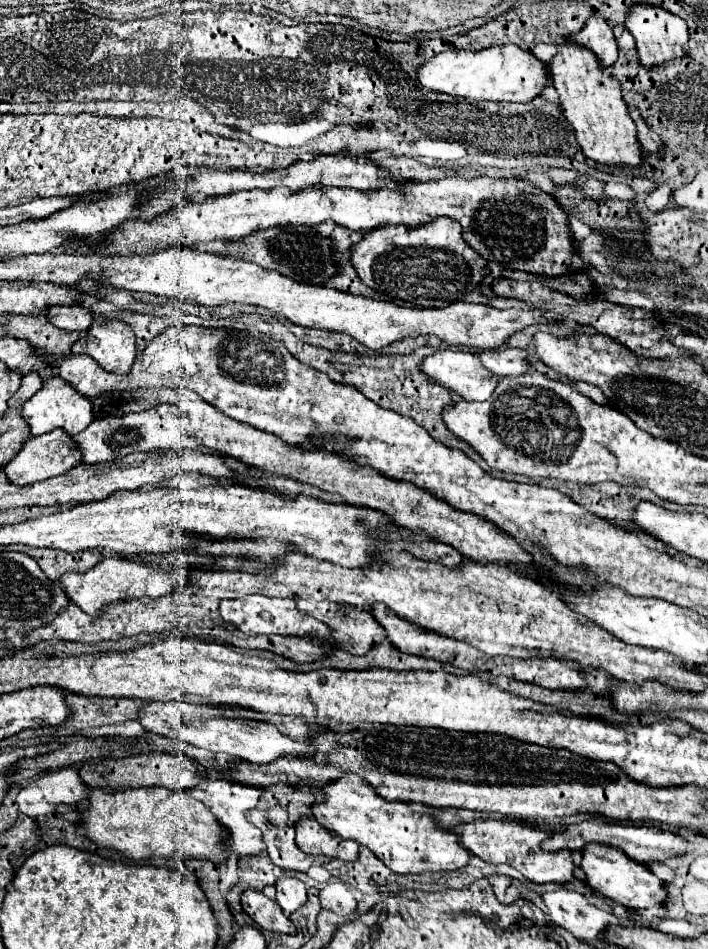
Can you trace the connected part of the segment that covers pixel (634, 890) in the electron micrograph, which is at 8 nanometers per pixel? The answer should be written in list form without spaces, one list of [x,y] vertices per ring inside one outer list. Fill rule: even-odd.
[[[589,843],[589,847],[583,849],[581,869],[587,875],[587,883],[595,891],[599,891],[607,899],[613,899],[613,901],[625,905],[631,911],[641,911],[641,909],[649,909],[653,905],[665,903],[667,891],[665,891],[663,881],[659,877],[655,877],[647,865],[629,859],[625,853],[621,853],[615,847],[601,847],[599,843]]]

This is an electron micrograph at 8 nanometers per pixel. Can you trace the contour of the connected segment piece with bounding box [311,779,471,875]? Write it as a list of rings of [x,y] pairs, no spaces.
[[[339,779],[323,787],[325,803],[313,805],[315,819],[343,839],[353,839],[373,851],[393,873],[425,873],[425,871],[459,871],[469,863],[471,853],[461,847],[459,837],[439,827],[433,815],[409,803],[391,803],[375,793],[361,779]]]

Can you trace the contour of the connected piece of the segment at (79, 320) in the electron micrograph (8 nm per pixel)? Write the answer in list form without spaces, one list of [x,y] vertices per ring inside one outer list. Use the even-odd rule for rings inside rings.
[[[61,305],[47,311],[47,319],[65,331],[87,331],[93,323],[93,313],[81,305]]]

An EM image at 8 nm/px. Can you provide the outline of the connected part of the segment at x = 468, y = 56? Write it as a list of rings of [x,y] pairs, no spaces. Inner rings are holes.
[[[517,45],[489,47],[481,51],[443,51],[419,67],[419,83],[427,89],[475,101],[529,103],[547,87],[547,67]]]

